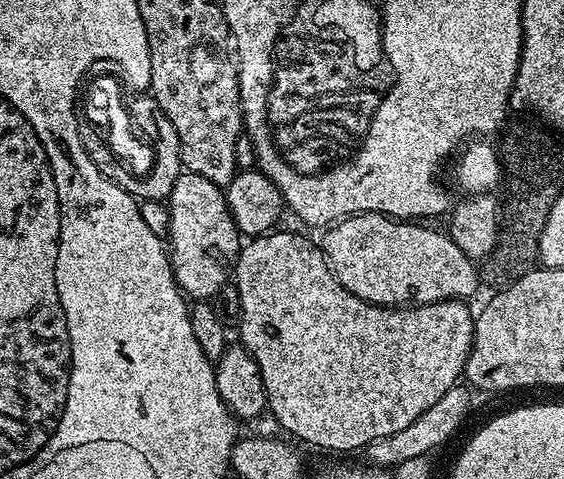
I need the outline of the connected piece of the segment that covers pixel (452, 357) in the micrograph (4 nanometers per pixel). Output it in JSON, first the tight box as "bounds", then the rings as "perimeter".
{"bounds":[233,231,475,453],"perimeter":[[[272,231],[257,237],[252,237],[239,250],[239,257],[235,261],[233,270],[233,284],[240,293],[240,317],[237,324],[238,340],[244,349],[247,349],[257,359],[257,367],[261,367],[261,379],[265,383],[267,392],[267,409],[275,416],[275,421],[296,442],[304,441],[307,445],[316,445],[319,449],[332,449],[335,453],[347,453],[350,449],[366,450],[369,443],[377,439],[385,439],[385,435],[393,435],[417,415],[425,415],[445,391],[460,384],[467,368],[467,356],[473,343],[475,334],[475,317],[466,309],[462,300],[438,301],[428,305],[408,304],[406,307],[392,307],[390,305],[371,305],[365,299],[357,299],[337,280],[323,256],[323,250],[307,237],[299,233],[279,233]]]}

